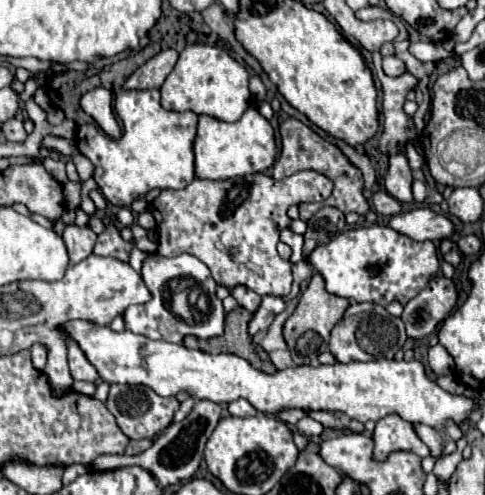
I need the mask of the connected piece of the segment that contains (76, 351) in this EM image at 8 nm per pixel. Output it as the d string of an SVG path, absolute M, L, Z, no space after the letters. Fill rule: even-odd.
M68 344L68 366L74 380L86 380L86 382L98 380L98 372L94 370L94 366L90 366L88 358L82 354L78 344Z

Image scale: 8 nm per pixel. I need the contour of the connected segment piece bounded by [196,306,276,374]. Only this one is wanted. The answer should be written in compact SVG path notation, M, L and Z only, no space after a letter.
M238 306L226 318L226 332L222 336L218 336L218 338L196 340L198 348L204 350L204 352L208 352L208 354L222 354L222 352L238 354L240 358L246 358L256 370L262 370L266 374L274 374L276 368L270 362L268 354L264 352L264 348L256 346L252 342L250 334L248 334L248 322L250 322L250 318L252 318L252 314Z

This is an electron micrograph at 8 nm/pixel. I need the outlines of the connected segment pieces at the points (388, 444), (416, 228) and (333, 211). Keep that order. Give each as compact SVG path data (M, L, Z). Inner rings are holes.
M390 414L376 422L374 430L374 456L378 460L384 460L394 450L410 450L422 458L430 456L430 450L426 444L420 442L410 422L398 418L398 414Z
M414 208L410 212L396 214L388 220L388 226L418 242L442 240L454 232L454 224L448 216L436 214L430 208Z
M324 206L320 208L310 220L308 220L308 230L304 234L304 254L310 254L316 246L322 246L330 242L336 234L340 234L346 226L344 214L338 208Z

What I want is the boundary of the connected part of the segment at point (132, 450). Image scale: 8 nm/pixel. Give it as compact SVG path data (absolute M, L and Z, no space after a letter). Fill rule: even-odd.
M150 438L150 440L130 440L128 446L126 446L126 450L124 450L124 454L126 454L126 456L140 454L140 452L144 452L152 442L154 442L154 438Z

